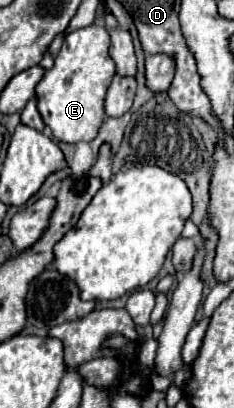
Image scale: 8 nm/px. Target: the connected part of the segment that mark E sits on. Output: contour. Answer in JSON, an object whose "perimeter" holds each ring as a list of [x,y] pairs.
{"perimeter":[[[89,25],[71,31],[55,57],[55,65],[45,71],[37,83],[37,103],[45,125],[51,129],[57,141],[79,143],[93,141],[103,119],[105,93],[115,75],[115,61],[109,57],[109,33],[105,27]]]}

